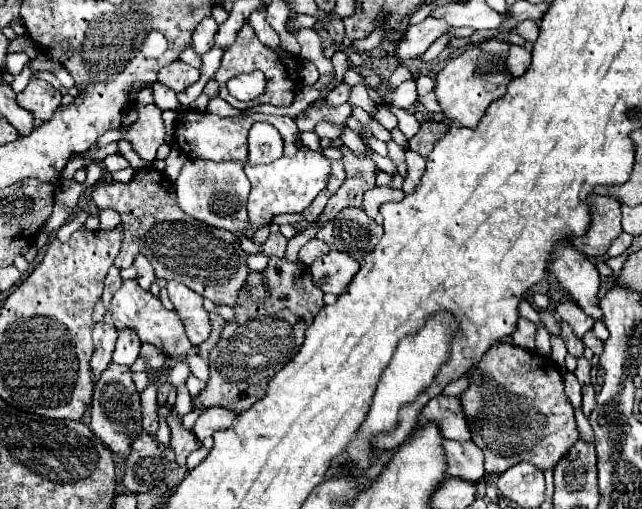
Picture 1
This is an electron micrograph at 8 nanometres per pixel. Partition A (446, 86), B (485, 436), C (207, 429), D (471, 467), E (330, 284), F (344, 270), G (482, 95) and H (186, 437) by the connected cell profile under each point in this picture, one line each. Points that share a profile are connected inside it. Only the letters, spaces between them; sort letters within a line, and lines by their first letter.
A G
B
C
D
E F
H

